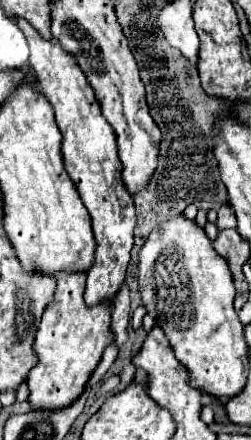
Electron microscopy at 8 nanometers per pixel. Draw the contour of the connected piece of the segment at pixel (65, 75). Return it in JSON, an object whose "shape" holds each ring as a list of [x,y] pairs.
{"shape":[[[26,20],[16,22],[18,26],[22,26],[22,32],[30,46],[28,66],[36,72],[40,92],[56,112],[56,122],[62,132],[62,154],[66,170],[78,186],[80,198],[92,216],[96,252],[94,264],[88,270],[84,298],[88,306],[94,306],[102,300],[112,300],[122,286],[130,262],[132,236],[136,226],[134,200],[122,184],[122,162],[116,150],[116,134],[102,116],[96,94],[88,84],[84,72],[80,72],[76,60],[68,52],[64,52],[56,40],[44,40],[42,36],[38,36],[38,32]]]}

